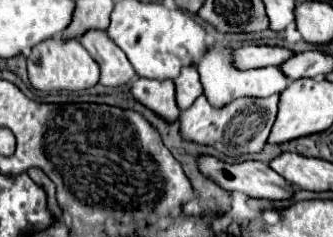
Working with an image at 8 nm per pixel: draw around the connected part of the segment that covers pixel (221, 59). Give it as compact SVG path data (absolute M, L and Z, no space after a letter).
M209 49L205 53L205 57L201 59L201 63L197 65L197 71L201 75L201 83L203 83L203 95L207 97L207 101L213 107L225 107L227 103L231 103L231 99L241 99L241 97L269 97L269 95L281 95L287 85L291 83L281 71L279 67L263 67L263 69L251 69L251 71L237 71L231 65L231 51L223 49L221 53Z

